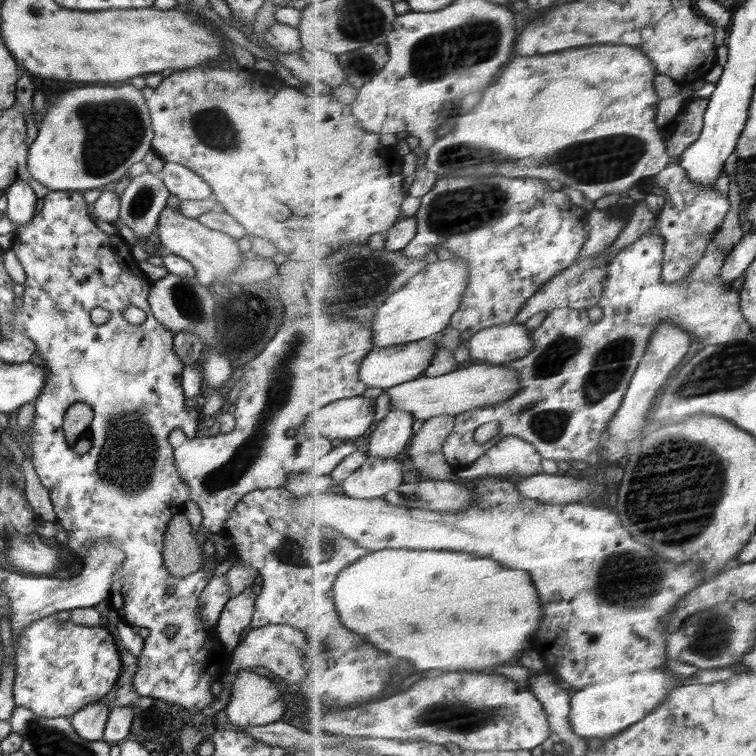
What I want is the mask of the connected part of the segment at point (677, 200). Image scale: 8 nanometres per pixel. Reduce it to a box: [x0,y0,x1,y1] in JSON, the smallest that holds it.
[654,164,732,284]

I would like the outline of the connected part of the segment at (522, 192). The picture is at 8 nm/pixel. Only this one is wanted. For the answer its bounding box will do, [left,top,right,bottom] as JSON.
[403,177,591,342]

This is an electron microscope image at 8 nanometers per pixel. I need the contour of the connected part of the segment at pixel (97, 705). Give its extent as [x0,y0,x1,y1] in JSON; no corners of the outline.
[69,698,111,740]

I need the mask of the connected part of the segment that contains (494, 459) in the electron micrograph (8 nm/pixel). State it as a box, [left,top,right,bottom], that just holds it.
[455,436,544,479]

